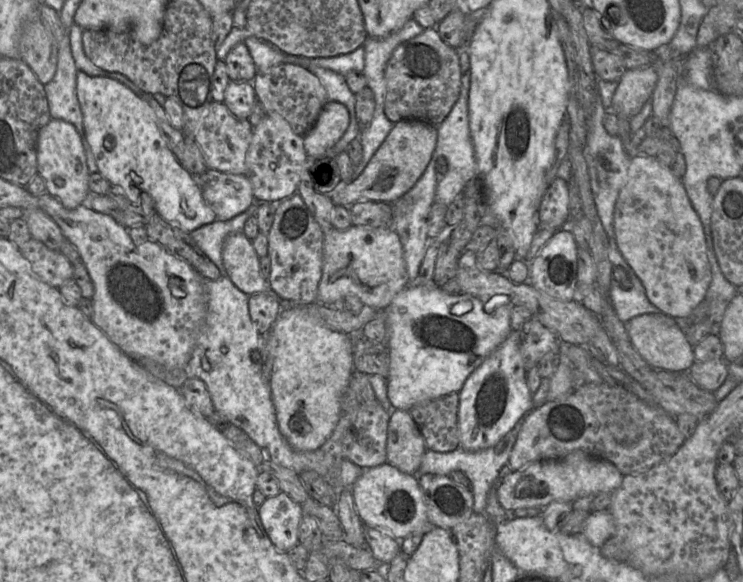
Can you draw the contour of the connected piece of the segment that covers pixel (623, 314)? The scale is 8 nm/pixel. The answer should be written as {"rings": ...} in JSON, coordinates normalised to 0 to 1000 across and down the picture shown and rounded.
{"rings":[[[838,460],[849,483],[848,497],[838,497],[832,485],[824,479],[818,503],[818,514],[825,526],[830,545],[840,557],[848,548],[865,540],[894,540],[903,545],[900,538],[883,529],[872,514],[868,497],[855,469],[847,469]]]}

